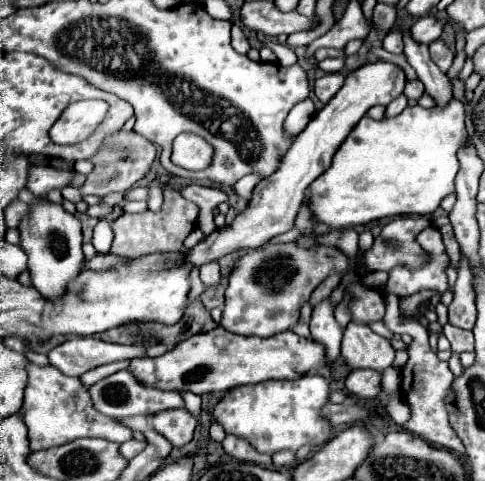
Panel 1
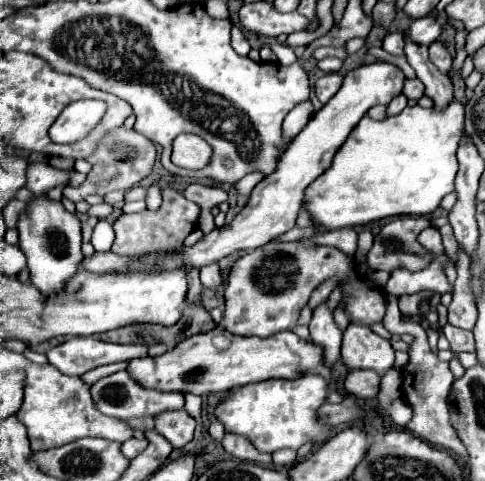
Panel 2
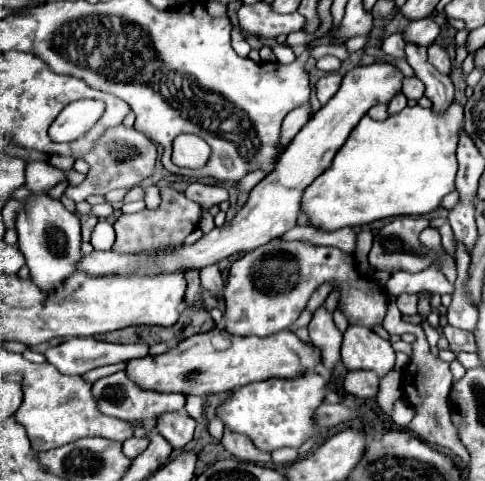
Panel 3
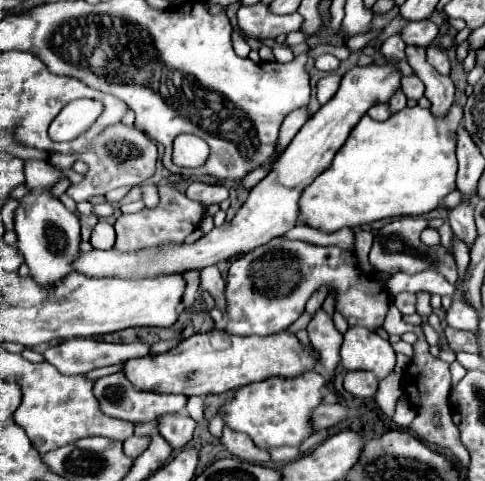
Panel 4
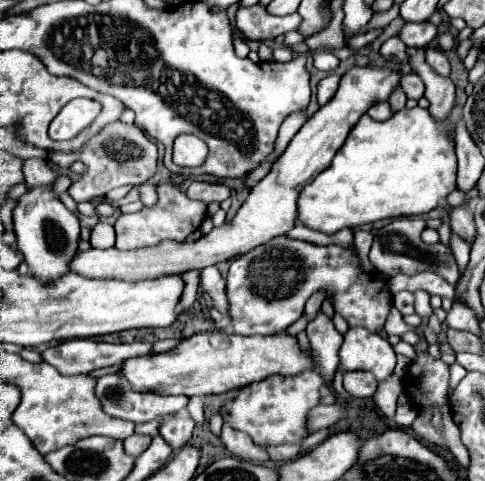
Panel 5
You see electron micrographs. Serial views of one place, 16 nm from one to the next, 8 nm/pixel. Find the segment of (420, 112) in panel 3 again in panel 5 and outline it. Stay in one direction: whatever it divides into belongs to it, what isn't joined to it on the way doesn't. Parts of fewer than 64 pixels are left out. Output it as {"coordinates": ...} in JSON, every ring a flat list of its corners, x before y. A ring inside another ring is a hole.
{"coordinates":[[404,108,384,122,372,120,368,114,350,130,344,146,336,152,330,168,320,172,304,190,298,200,298,220,314,230,334,234,342,228,354,228,384,218,420,216,434,210,452,190,456,190,456,154,454,138,448,134,456,128,458,112,454,110,446,120,434,120,428,110]]}

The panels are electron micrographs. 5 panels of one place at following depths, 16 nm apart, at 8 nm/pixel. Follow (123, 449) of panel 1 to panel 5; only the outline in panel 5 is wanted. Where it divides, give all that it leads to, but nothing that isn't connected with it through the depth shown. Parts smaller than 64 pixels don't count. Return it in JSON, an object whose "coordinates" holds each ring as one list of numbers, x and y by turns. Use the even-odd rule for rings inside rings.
{"coordinates":[[132,434,130,438,124,440,124,450,130,454,130,456,140,456,148,444,150,444,150,436,138,436,138,434]]}

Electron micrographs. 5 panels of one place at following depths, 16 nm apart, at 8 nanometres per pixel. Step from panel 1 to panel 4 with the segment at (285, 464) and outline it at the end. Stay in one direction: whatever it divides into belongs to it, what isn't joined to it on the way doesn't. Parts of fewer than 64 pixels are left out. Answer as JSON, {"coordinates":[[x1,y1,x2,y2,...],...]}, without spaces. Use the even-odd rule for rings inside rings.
{"coordinates":[[290,446,274,448,274,450,270,450,270,456,272,456,272,462,276,462,276,464,294,462,298,458,298,448,290,448]]}

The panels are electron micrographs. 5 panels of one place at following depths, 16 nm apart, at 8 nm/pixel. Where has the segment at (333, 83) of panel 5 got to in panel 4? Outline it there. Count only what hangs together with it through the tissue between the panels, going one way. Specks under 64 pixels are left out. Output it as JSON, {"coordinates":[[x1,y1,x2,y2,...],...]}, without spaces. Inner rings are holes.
{"coordinates":[[328,74,328,76,324,76,324,78,316,84,316,96,318,96,318,102,320,102,320,104,326,104,326,102,338,92,340,80,342,80,342,76,338,76,338,74]]}

